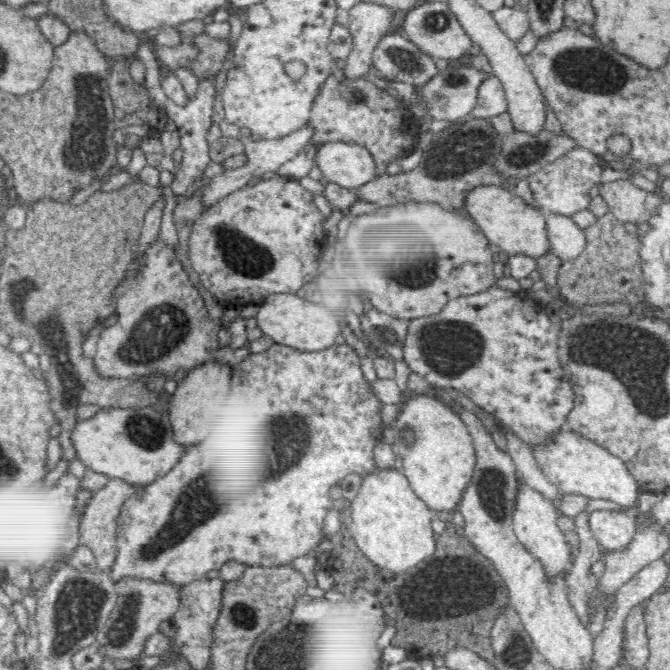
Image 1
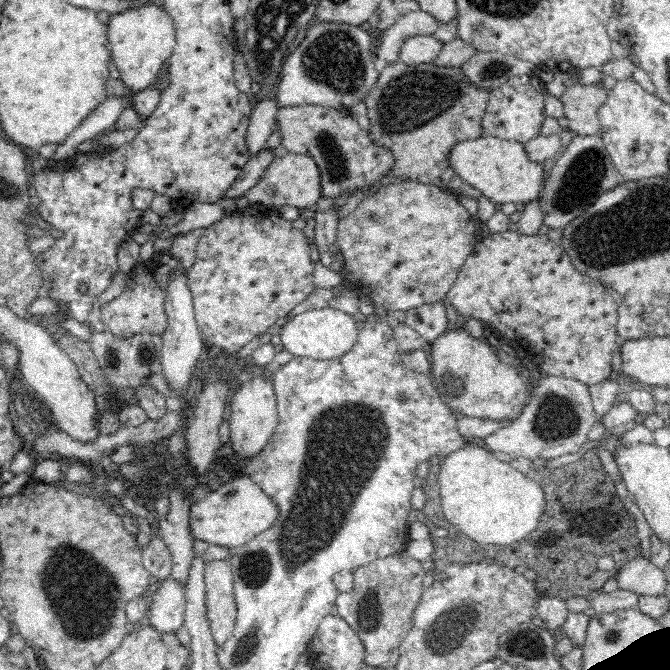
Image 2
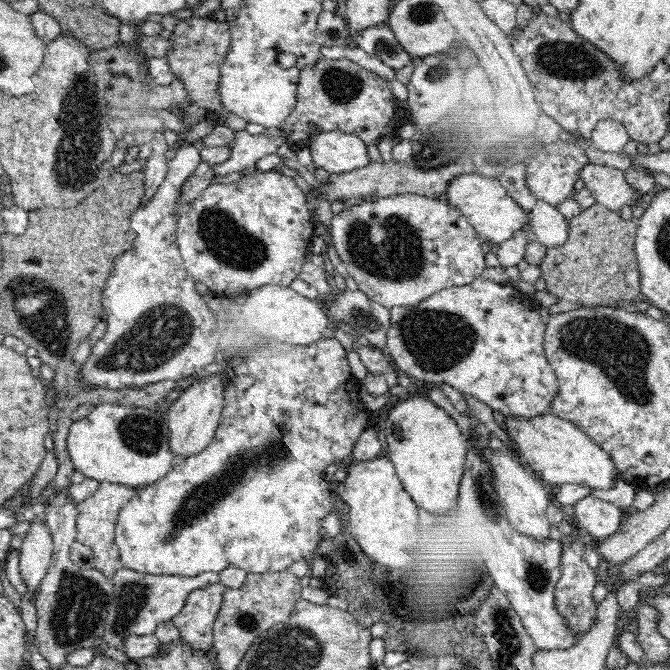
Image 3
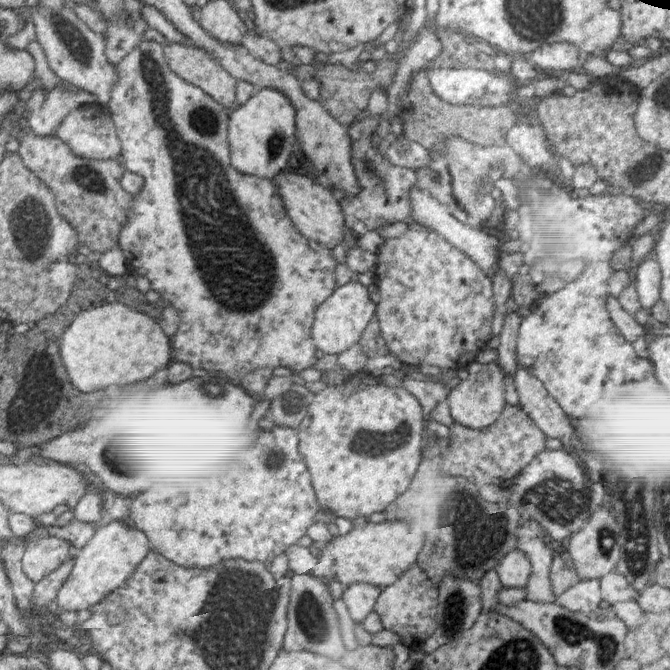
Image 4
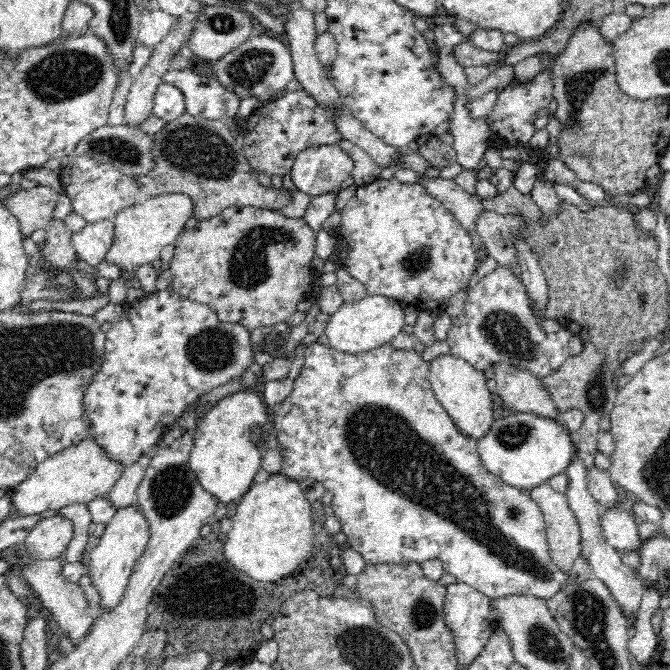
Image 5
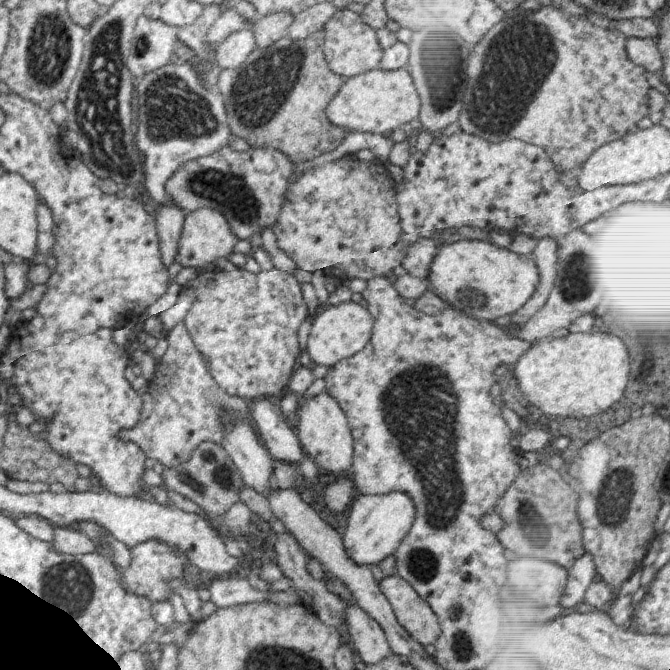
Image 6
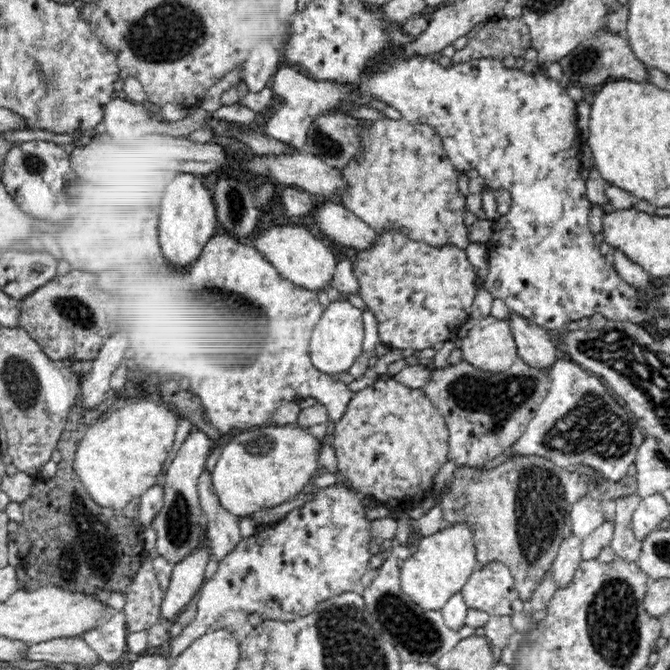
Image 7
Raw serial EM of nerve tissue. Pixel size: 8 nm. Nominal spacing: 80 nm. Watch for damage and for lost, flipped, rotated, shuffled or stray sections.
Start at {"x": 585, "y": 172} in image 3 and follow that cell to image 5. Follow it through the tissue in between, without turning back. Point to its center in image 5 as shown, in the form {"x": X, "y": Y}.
{"x": 33, "y": 208}

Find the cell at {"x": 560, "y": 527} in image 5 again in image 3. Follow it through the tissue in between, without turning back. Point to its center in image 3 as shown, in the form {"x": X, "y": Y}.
{"x": 96, "y": 518}

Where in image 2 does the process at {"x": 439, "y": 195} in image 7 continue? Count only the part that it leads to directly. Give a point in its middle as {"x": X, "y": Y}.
{"x": 140, "y": 309}

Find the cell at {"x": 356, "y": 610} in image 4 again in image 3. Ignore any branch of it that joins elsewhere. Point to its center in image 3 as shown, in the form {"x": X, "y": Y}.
{"x": 547, "y": 224}

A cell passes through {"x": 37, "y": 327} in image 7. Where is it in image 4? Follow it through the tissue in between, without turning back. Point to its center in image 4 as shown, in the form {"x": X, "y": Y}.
{"x": 88, "y": 194}

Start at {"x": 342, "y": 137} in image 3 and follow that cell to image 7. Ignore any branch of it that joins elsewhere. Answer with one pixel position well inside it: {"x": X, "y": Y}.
{"x": 489, "y": 346}

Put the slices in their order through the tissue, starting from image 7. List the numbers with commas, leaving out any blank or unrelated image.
7, 6, 2, 4, 5, 1, 3

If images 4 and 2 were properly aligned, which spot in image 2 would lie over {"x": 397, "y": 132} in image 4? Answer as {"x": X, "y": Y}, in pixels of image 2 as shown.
{"x": 132, "y": 410}

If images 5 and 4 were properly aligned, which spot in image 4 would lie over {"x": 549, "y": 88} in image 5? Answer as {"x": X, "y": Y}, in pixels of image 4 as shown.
{"x": 625, "y": 200}

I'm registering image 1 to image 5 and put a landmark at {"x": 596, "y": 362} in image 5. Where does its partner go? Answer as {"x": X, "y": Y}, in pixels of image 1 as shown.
{"x": 73, "y": 362}

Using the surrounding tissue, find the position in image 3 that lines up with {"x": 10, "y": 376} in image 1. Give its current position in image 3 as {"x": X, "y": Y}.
{"x": 15, "y": 382}

